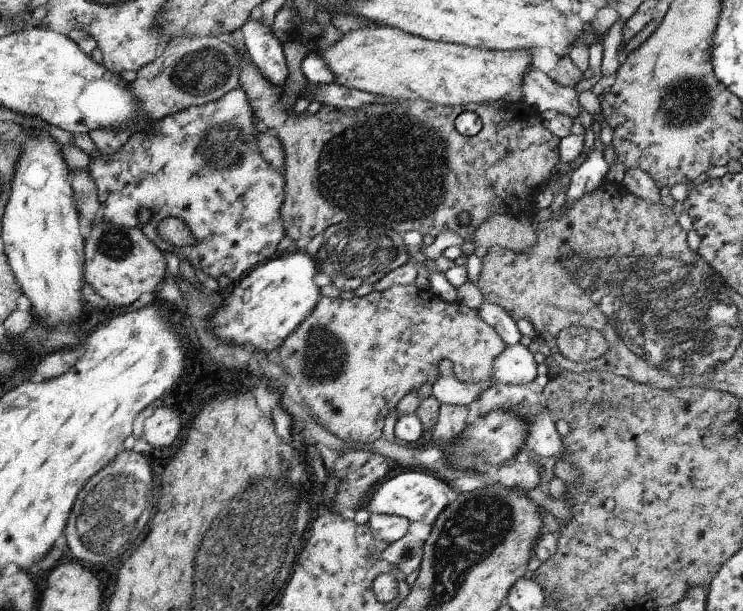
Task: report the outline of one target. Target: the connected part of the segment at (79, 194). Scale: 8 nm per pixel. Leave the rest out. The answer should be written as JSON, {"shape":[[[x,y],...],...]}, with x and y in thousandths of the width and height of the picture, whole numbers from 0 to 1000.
{"shape":[[[118,275],[102,277],[97,293],[102,342],[109,354],[113,354],[113,367],[120,373],[129,362],[129,347],[136,339],[132,329],[131,303],[121,290]]]}

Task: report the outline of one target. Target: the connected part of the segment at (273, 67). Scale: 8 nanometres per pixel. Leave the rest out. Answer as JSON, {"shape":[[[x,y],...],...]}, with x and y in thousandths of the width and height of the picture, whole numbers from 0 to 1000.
{"shape":[[[347,29],[332,34],[324,47],[331,74],[330,83],[341,105],[362,136],[378,144],[380,154],[388,124],[381,72],[367,56],[365,43],[353,39]]]}

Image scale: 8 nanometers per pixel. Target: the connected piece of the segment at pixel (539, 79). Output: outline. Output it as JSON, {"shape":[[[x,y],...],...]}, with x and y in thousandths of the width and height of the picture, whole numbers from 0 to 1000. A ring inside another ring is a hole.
{"shape":[[[720,106],[703,128],[701,147],[705,167],[724,187],[746,180],[775,196],[783,177],[773,144],[751,139]]]}

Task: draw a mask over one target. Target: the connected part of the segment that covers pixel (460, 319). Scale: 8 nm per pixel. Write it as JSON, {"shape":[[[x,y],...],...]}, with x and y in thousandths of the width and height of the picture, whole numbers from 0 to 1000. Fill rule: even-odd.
{"shape":[[[529,466],[517,476],[502,476],[494,484],[485,488],[476,486],[474,491],[463,491],[458,486],[443,488],[433,484],[427,504],[409,524],[408,530],[374,570],[376,583],[380,583],[385,596],[385,609],[390,612],[393,622],[404,638],[404,650],[419,668],[420,676],[428,681],[429,694],[456,714],[460,720],[482,725],[501,725],[515,714],[515,699],[518,697],[520,679],[524,673],[533,668],[542,655],[544,648],[553,640],[563,640],[571,627],[583,632],[588,619],[588,607],[592,589],[604,588],[611,597],[611,612],[626,627],[653,627],[664,609],[665,589],[682,570],[678,556],[646,519],[641,507],[634,507],[614,491],[608,496],[596,493],[581,476],[567,475],[559,466]]]}

